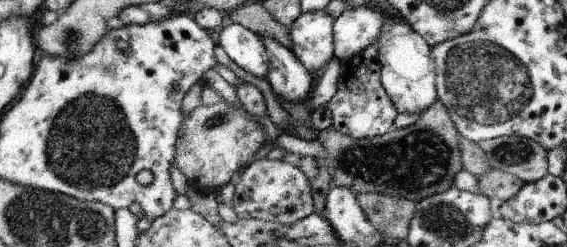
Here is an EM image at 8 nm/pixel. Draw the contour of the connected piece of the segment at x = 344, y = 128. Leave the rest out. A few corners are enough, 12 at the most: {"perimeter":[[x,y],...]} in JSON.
{"perimeter":[[379,47],[341,61],[326,104],[352,138],[386,134],[399,108],[382,80]]}

